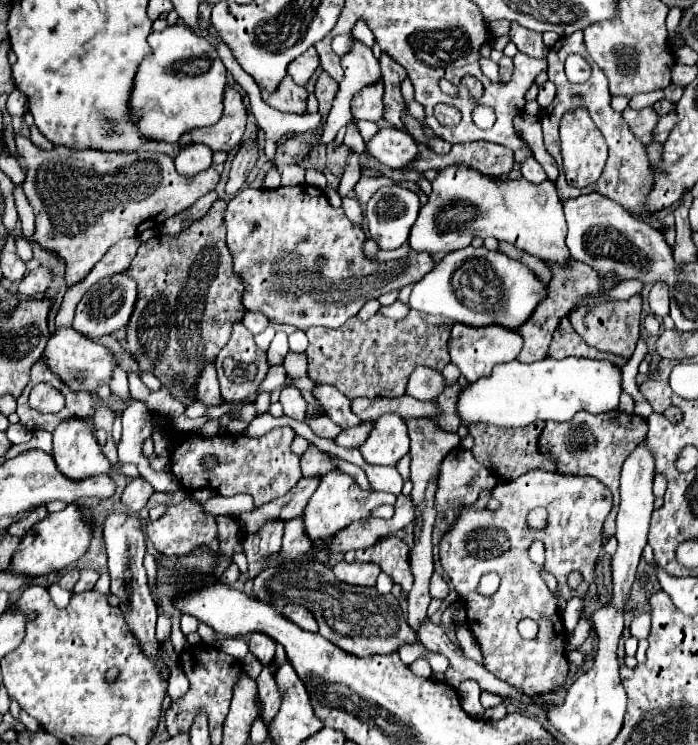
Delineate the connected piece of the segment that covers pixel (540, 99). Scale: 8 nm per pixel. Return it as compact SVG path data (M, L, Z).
M545 81L543 85L539 85L539 93L537 93L537 103L541 109L545 109L549 103L553 102L556 95L556 87L551 81Z

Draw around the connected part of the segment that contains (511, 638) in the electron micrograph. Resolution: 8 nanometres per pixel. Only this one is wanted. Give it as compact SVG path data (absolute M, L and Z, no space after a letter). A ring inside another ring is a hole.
M529 471L515 481L497 485L493 489L493 497L497 497L501 501L499 511L475 509L475 507L461 509L455 523L447 529L447 533L439 541L439 559L441 559L445 573L449 575L451 583L453 583L455 591L461 593L465 599L467 625L481 647L483 665L487 667L487 671L491 671L497 679L501 679L513 687L519 687L527 695L549 695L565 683L567 673L569 673L569 663L565 657L565 629L563 629L561 613L557 609L557 599L549 591L547 583L541 579L541 571L555 575L565 599L587 595L589 585L595 583L595 559L603 547L603 531L601 529L603 529L605 517L611 511L611 491L607 491L607 487L603 487L603 483L599 483L597 479L591 479L591 477L571 477L571 475L557 475L557 473L547 473L547 471ZM533 507L545 507L549 511L549 525L543 531L533 531L525 523L527 513ZM533 541L543 541L543 545L545 545L545 563L541 567L535 563L529 563L527 551ZM489 571L499 573L501 587L493 597L483 597L475 589L477 589L479 579ZM571 571L583 573L583 581L575 589L571 589L567 585L567 575ZM525 617L537 621L537 625L539 625L539 633L531 641L521 639L521 635L517 631L517 623Z

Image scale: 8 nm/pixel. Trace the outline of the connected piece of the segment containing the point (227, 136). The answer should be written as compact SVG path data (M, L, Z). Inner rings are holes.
M235 89L225 91L223 105L225 105L223 115L215 125L203 127L199 131L189 131L187 135L183 135L183 139L179 139L179 147L191 145L191 143L203 143L213 151L225 151L225 153L237 147L245 133L247 111L241 95Z

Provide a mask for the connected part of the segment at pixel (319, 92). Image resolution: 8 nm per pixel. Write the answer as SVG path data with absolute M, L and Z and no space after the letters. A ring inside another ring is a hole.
M323 71L315 85L315 95L319 97L319 113L323 115L323 119L327 117L327 111L331 109L331 101L335 97L335 93L337 93L337 81L331 79L331 75L327 75Z

